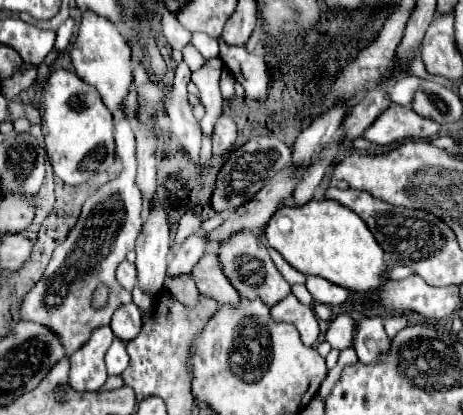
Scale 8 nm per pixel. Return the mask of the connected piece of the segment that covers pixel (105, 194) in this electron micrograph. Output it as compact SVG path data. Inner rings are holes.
M125 118L117 120L115 144L117 156L123 162L123 172L87 198L79 222L69 232L67 240L55 248L43 278L29 290L21 304L21 320L49 326L61 338L67 356L79 350L91 338L95 328L107 326L119 306L131 302L131 294L117 284L115 270L125 260L125 254L135 246L139 228L143 228L143 198L135 186L135 136ZM99 284L109 286L109 298L103 308L93 306L93 292Z

